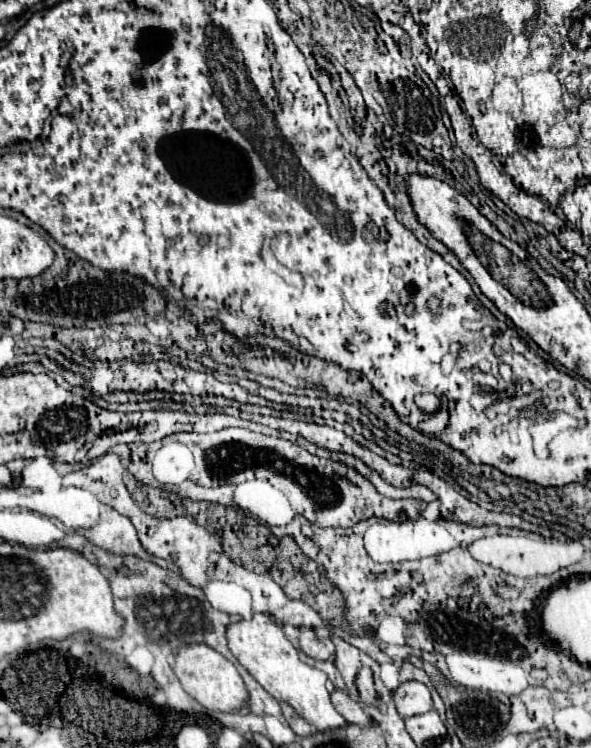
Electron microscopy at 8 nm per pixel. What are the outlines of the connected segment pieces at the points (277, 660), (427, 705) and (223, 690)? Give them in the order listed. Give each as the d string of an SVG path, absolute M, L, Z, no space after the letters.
M252 614L250 620L228 624L226 638L230 652L254 676L254 680L276 700L288 702L316 730L328 730L346 724L346 720L334 710L330 702L330 694L326 688L328 676L298 658L298 652L282 632L282 626L272 622L268 614Z
M402 682L394 692L394 702L404 718L426 714L428 710L432 710L430 690L422 682Z
M200 642L200 644L182 644L174 654L172 670L178 676L182 688L186 690L186 694L190 694L194 700L198 700L208 710L236 712L248 700L246 686L244 686L244 682L242 682L242 678L236 670L236 666L204 642Z

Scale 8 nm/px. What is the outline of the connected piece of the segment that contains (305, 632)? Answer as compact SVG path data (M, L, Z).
M302 628L298 640L300 640L302 652L310 658L330 660L330 656L334 656L334 642L330 638L318 636L316 630L312 630L312 628Z

